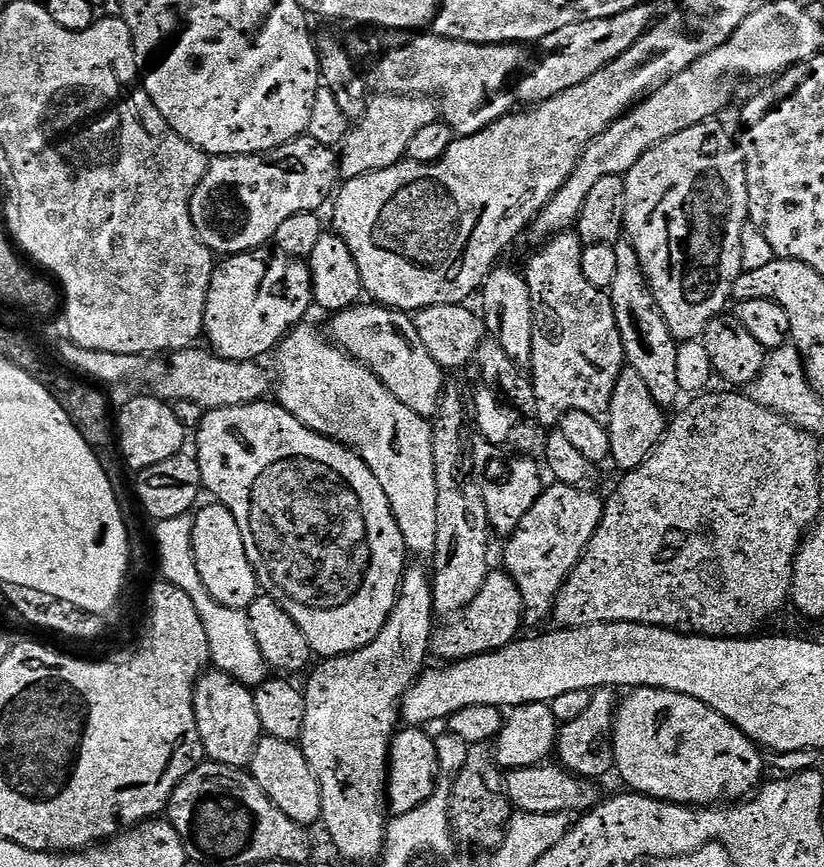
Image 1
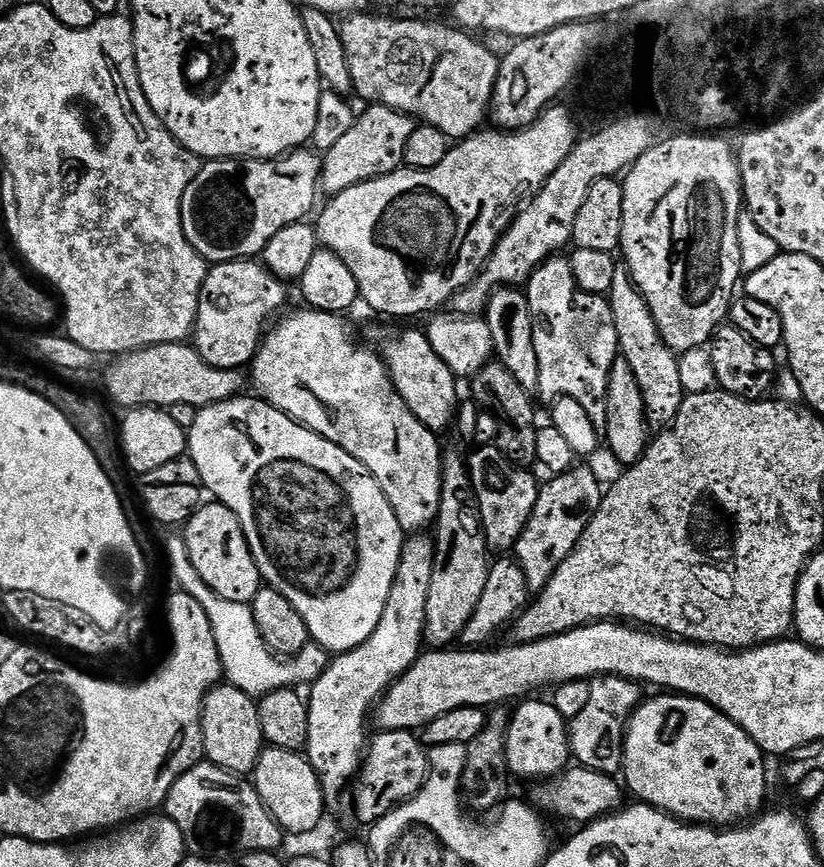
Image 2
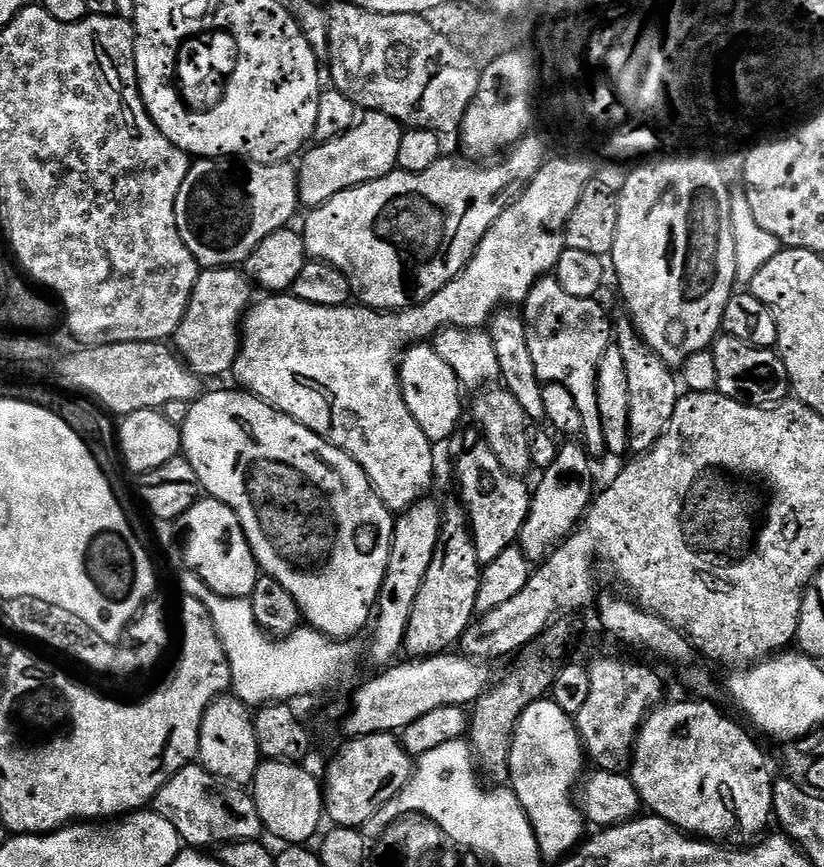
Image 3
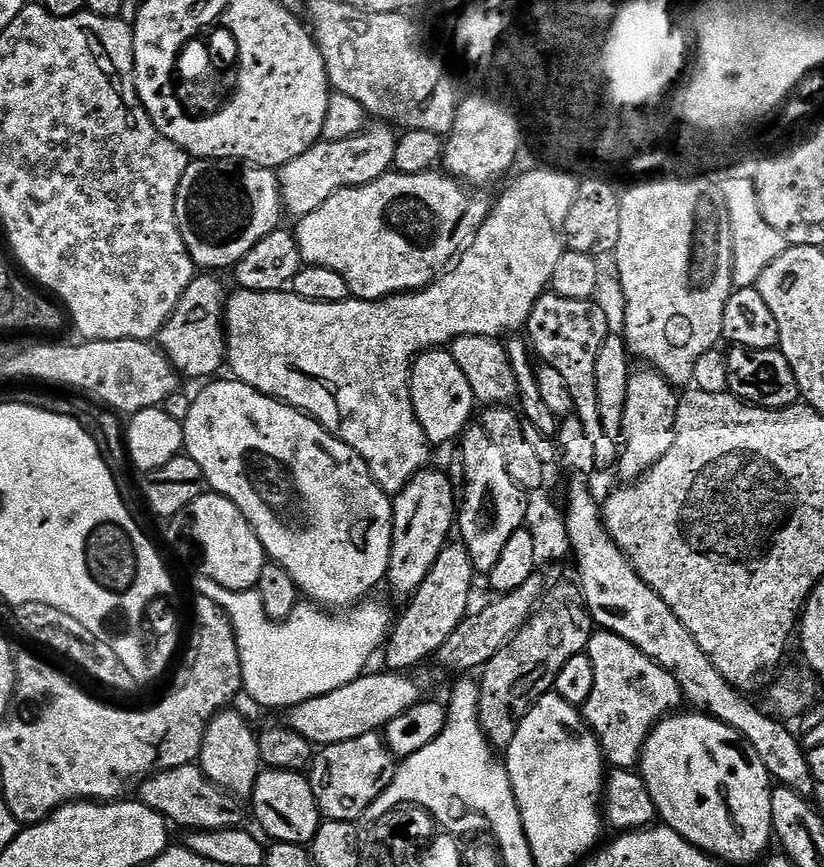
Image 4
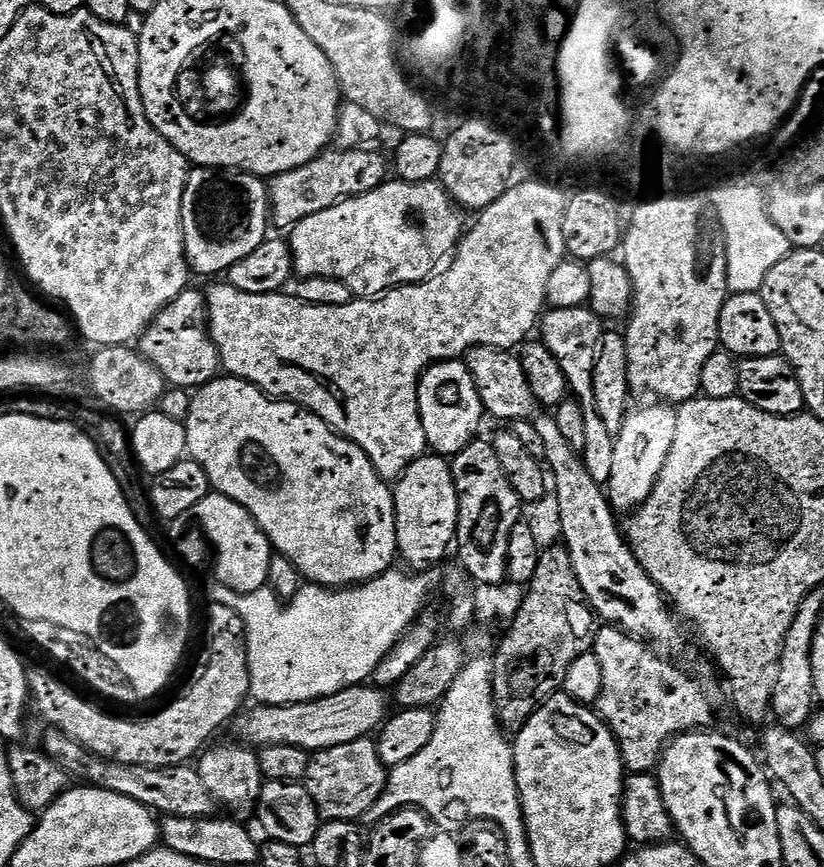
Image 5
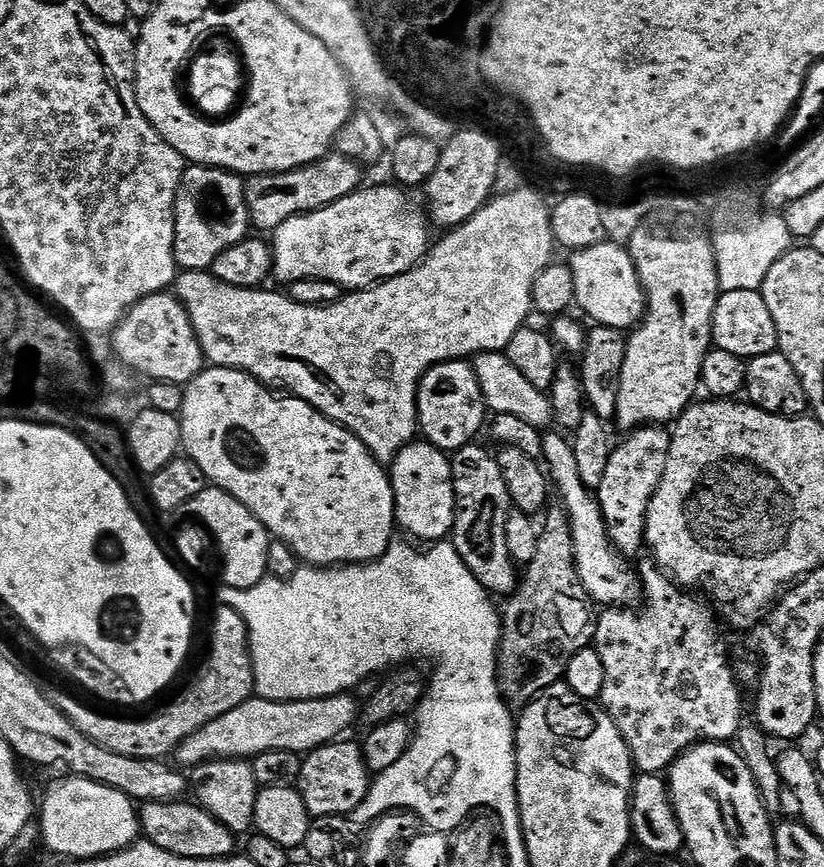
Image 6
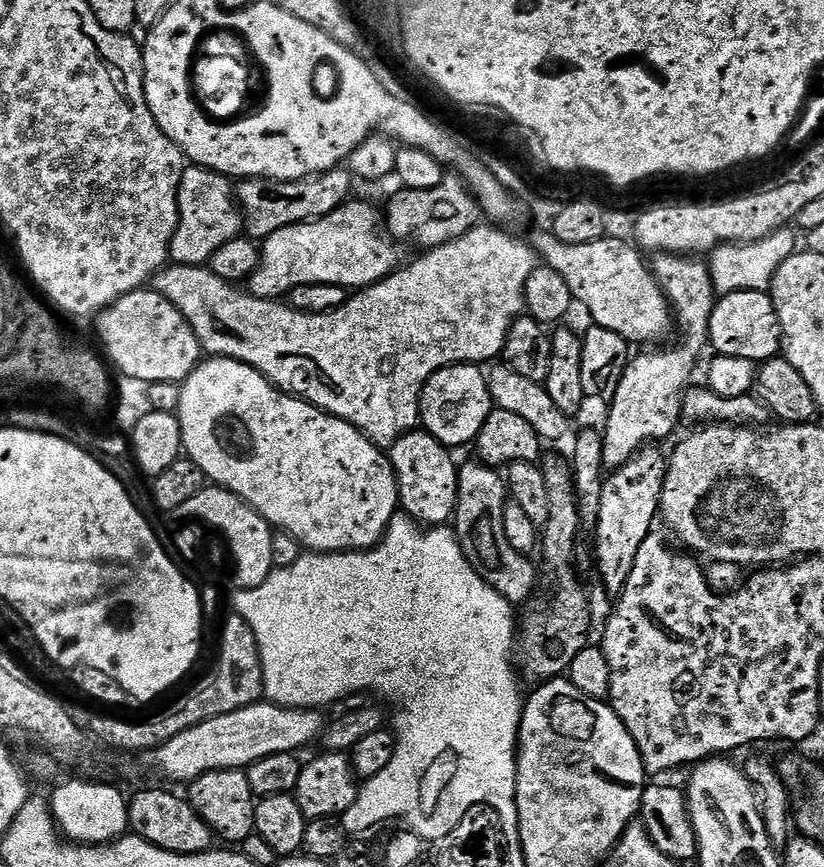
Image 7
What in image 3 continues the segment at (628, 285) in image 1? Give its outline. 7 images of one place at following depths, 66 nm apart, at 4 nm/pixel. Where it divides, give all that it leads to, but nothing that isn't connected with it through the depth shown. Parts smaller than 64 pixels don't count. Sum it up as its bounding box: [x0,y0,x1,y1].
[614,319,682,454]

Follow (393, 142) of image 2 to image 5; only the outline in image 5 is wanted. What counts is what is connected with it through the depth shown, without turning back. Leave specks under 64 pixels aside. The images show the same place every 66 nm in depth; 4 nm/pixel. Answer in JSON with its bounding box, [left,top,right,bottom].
[267,146,386,230]

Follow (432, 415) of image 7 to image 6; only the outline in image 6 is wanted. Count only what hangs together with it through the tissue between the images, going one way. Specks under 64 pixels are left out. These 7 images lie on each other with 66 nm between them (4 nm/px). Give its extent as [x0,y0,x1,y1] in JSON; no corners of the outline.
[416,359,484,454]

